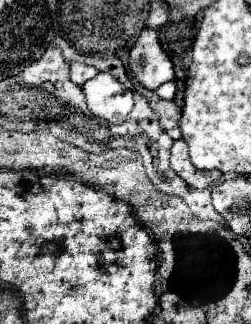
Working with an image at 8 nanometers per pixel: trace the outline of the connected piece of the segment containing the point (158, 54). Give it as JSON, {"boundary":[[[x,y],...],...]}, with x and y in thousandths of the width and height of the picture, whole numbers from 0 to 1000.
{"boundary":[[[574,90],[518,151],[518,225],[590,281],[693,250],[693,207],[629,133],[629,90]]]}

